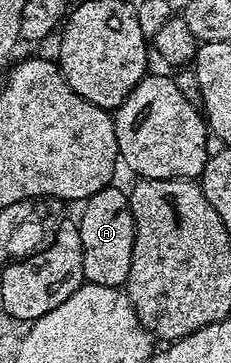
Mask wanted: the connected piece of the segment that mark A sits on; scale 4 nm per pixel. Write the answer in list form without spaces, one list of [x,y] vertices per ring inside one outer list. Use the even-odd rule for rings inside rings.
[[[117,185],[105,186],[81,207],[82,218],[77,219],[80,244],[84,256],[84,279],[89,284],[125,287],[126,277],[132,268],[134,247],[134,217],[130,211],[127,191],[117,190]]]

